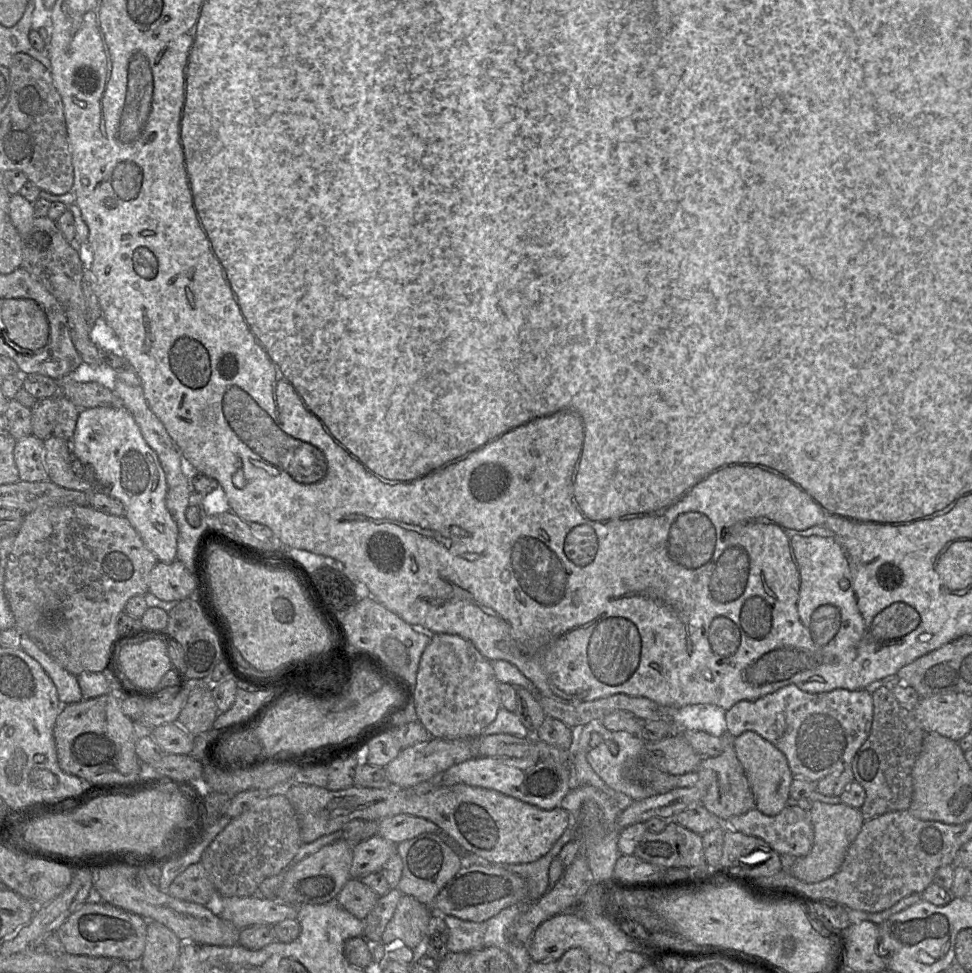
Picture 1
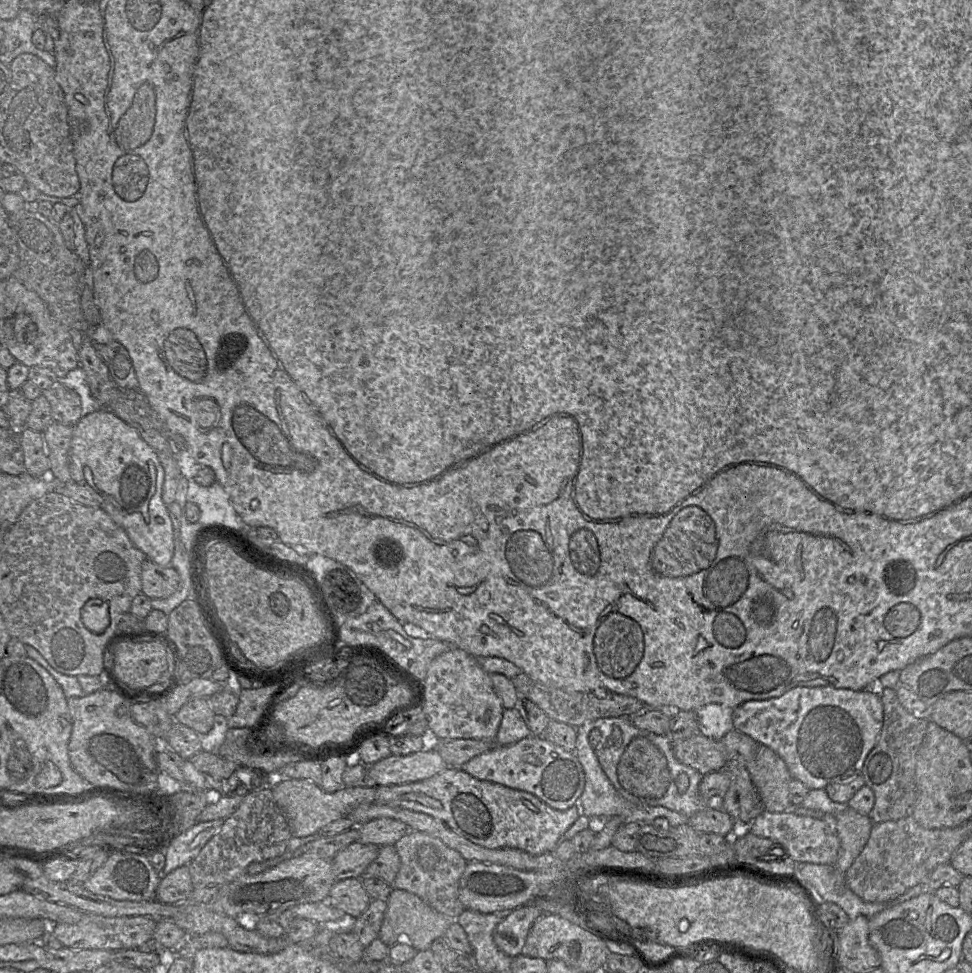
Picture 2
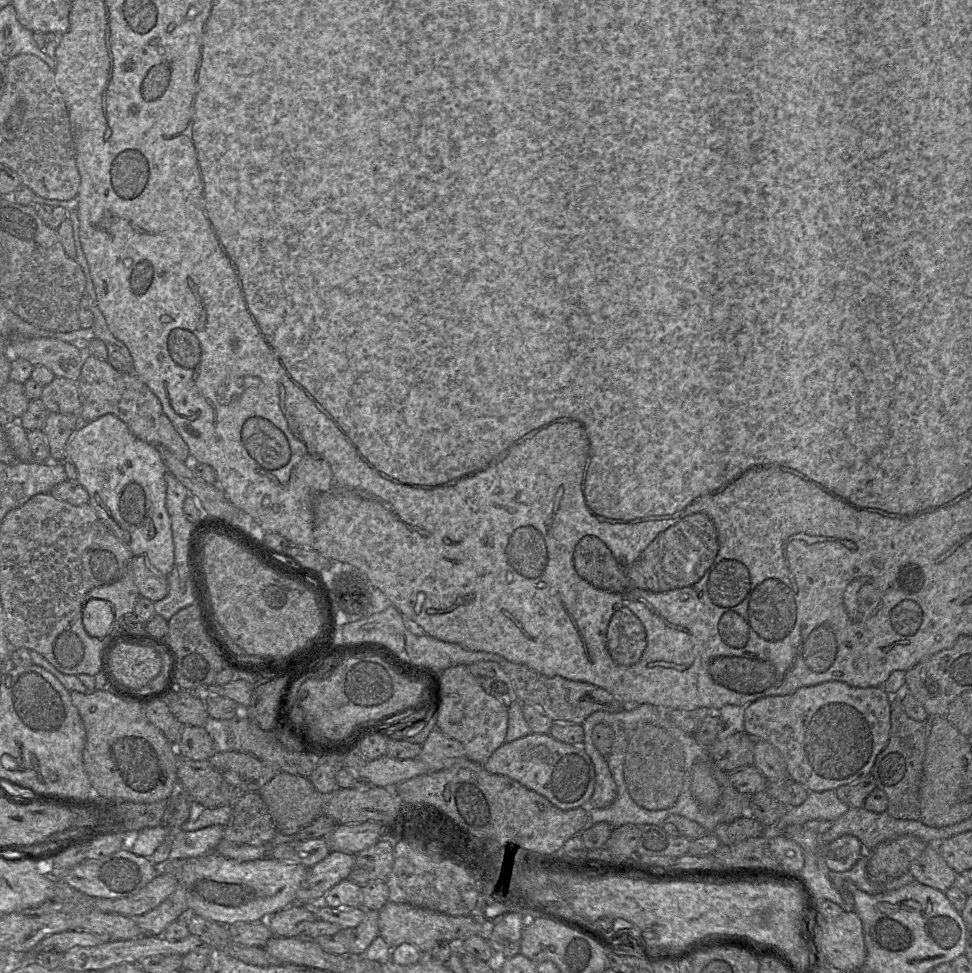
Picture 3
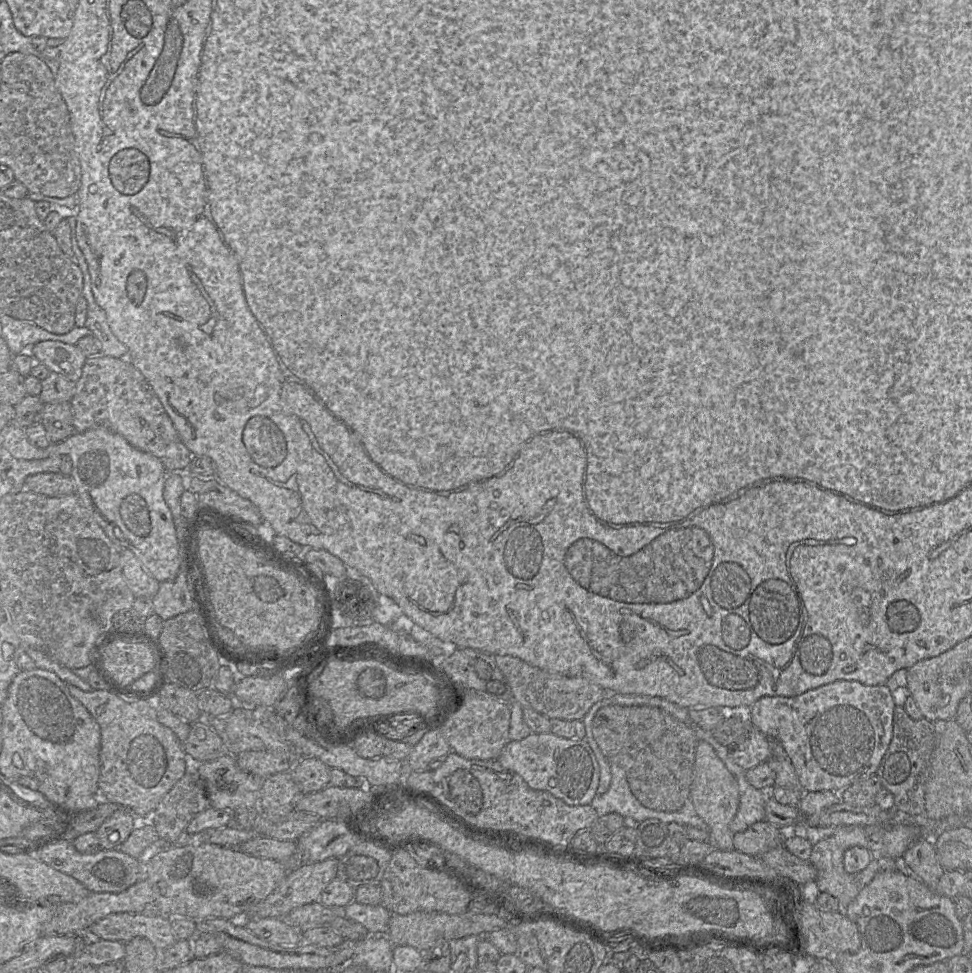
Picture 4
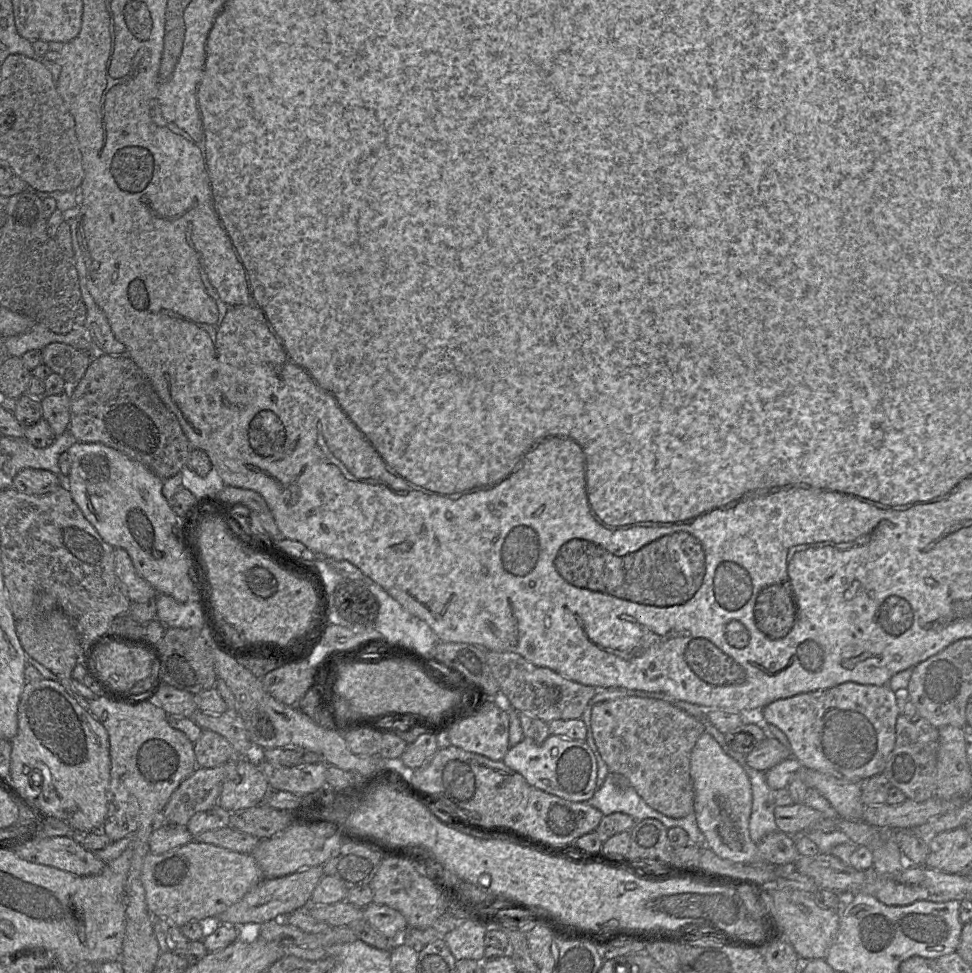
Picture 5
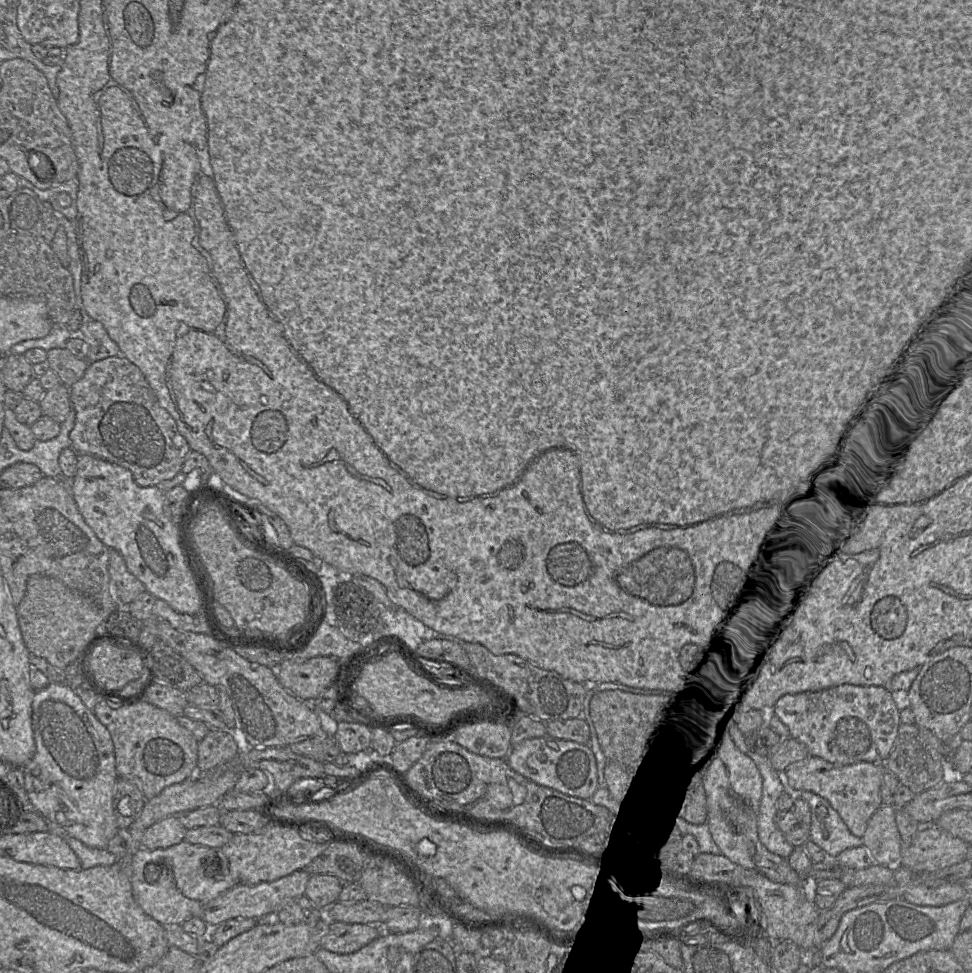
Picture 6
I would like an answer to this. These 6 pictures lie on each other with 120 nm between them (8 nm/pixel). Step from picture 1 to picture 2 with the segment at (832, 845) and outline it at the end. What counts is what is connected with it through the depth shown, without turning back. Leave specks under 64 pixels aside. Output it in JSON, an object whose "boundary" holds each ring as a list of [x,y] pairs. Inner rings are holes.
{"boundary":[[[847,808],[832,816],[840,847],[834,866],[841,872],[846,872],[866,845],[873,822],[869,816]]]}

